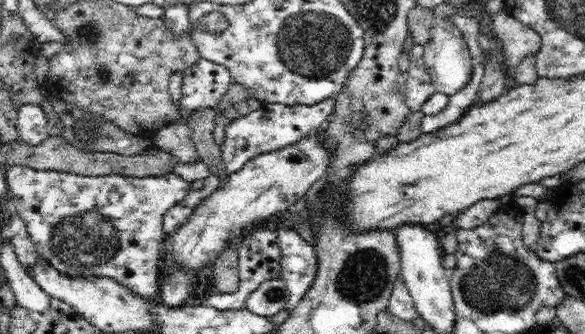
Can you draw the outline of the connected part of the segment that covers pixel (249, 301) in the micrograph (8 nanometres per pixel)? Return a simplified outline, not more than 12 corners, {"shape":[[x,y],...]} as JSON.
{"shape":[[281,276],[262,282],[246,299],[254,314],[284,310],[290,291]]}

